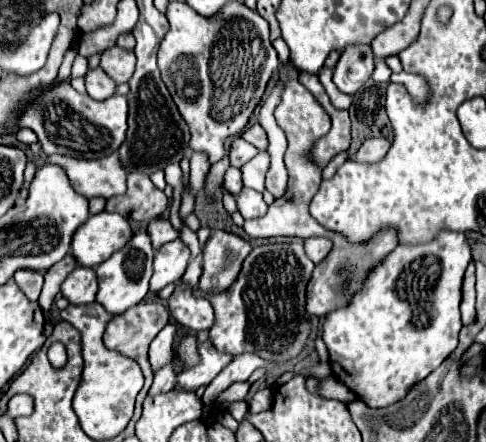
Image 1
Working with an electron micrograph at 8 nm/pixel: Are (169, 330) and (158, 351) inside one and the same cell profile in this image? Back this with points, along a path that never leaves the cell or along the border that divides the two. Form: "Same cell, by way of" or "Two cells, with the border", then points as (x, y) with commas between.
Same cell, by way of (167, 342)

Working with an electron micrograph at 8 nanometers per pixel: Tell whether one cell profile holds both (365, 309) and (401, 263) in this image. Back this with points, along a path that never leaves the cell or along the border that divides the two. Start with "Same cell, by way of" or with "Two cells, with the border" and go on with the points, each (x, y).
Same cell, by way of (384, 284)

